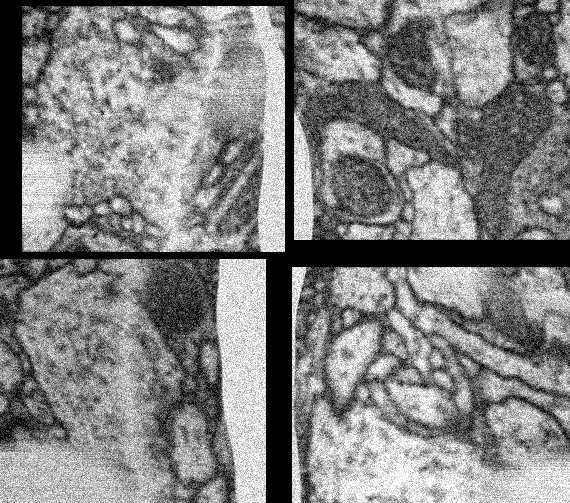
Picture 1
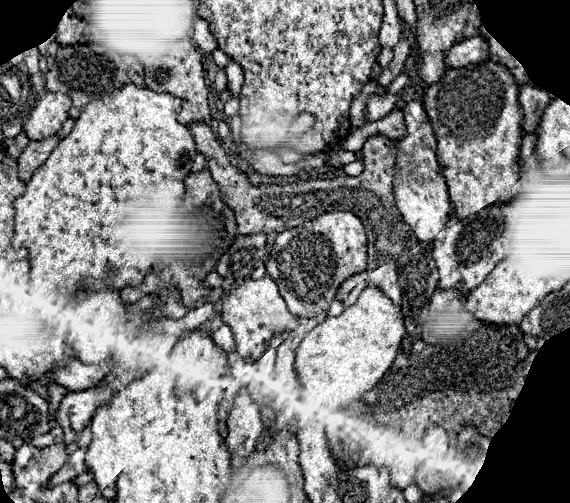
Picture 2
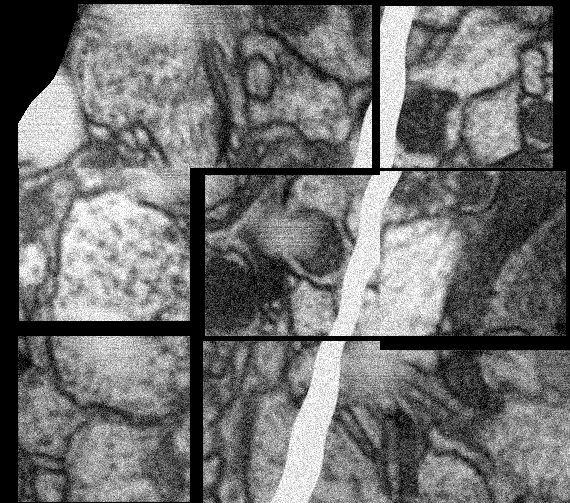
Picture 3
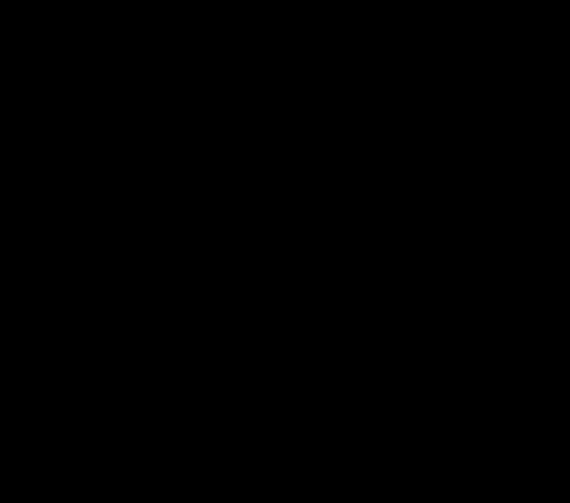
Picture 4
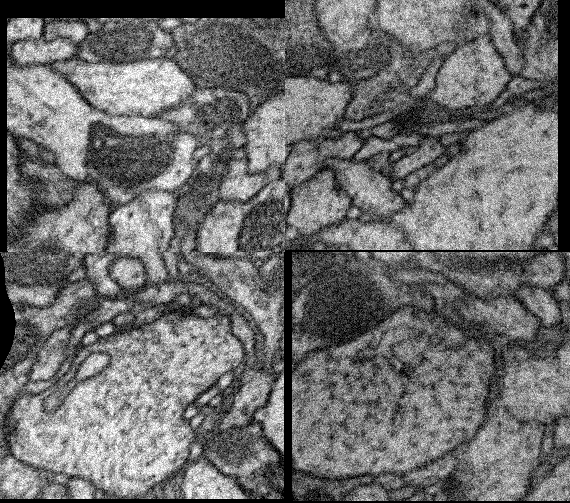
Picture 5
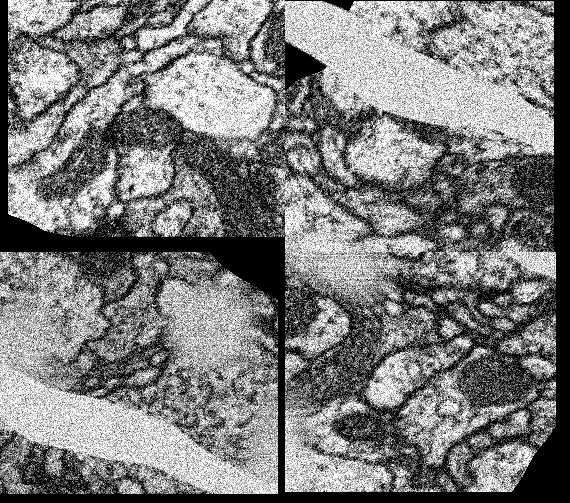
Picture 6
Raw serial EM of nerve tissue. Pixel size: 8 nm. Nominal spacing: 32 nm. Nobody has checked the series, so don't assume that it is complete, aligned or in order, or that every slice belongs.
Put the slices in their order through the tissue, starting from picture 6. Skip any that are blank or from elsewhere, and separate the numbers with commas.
6, 2, 1, 3, 5

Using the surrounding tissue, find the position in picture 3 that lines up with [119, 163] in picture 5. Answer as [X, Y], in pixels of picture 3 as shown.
[415, 109]

